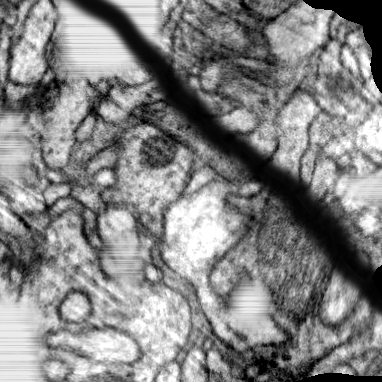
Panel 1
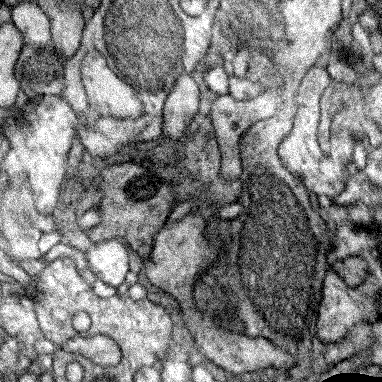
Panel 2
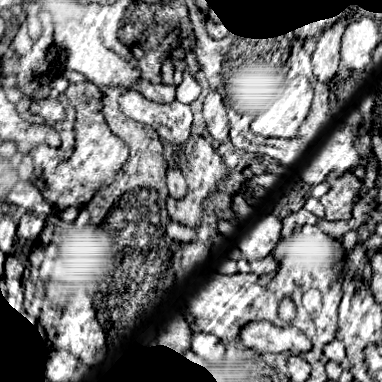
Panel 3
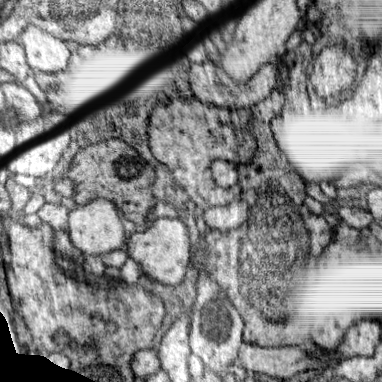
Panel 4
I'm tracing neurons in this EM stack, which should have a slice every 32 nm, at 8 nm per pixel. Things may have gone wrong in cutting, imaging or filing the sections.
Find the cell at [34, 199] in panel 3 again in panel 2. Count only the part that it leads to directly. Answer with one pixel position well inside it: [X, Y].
[358, 184]

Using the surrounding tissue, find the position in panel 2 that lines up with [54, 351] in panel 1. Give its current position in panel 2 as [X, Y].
[74, 355]

